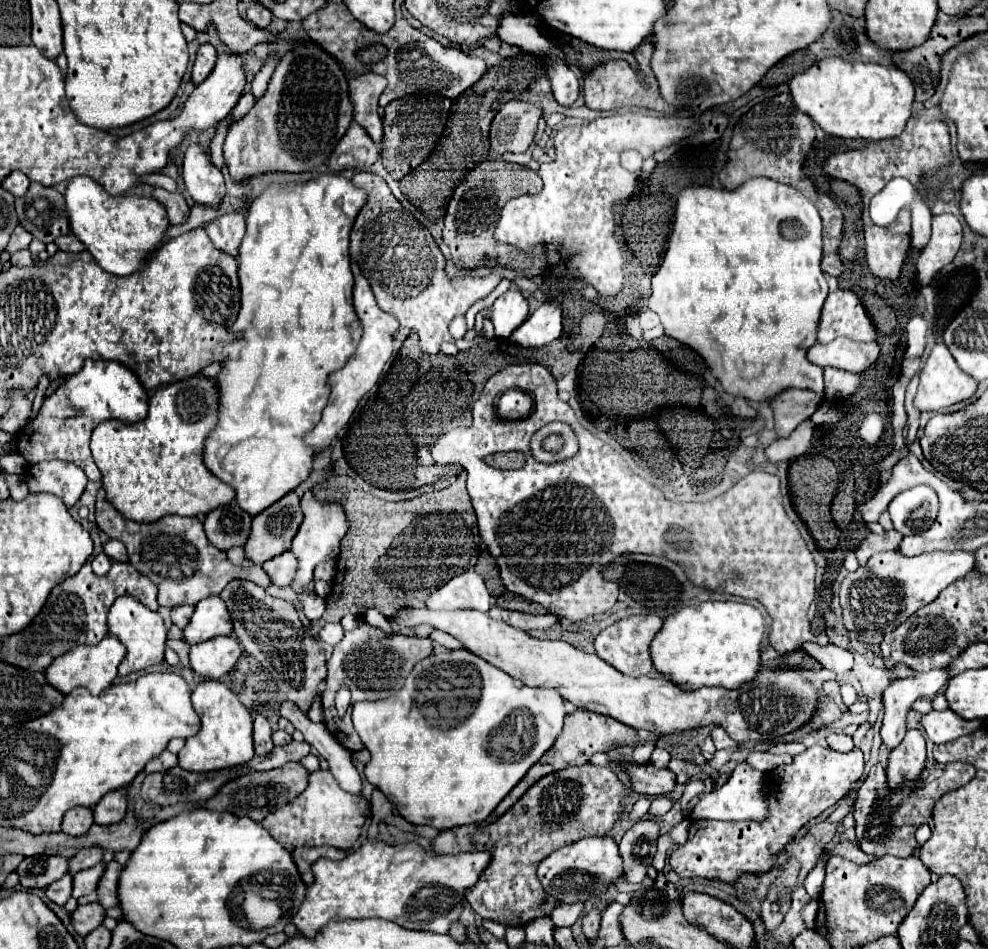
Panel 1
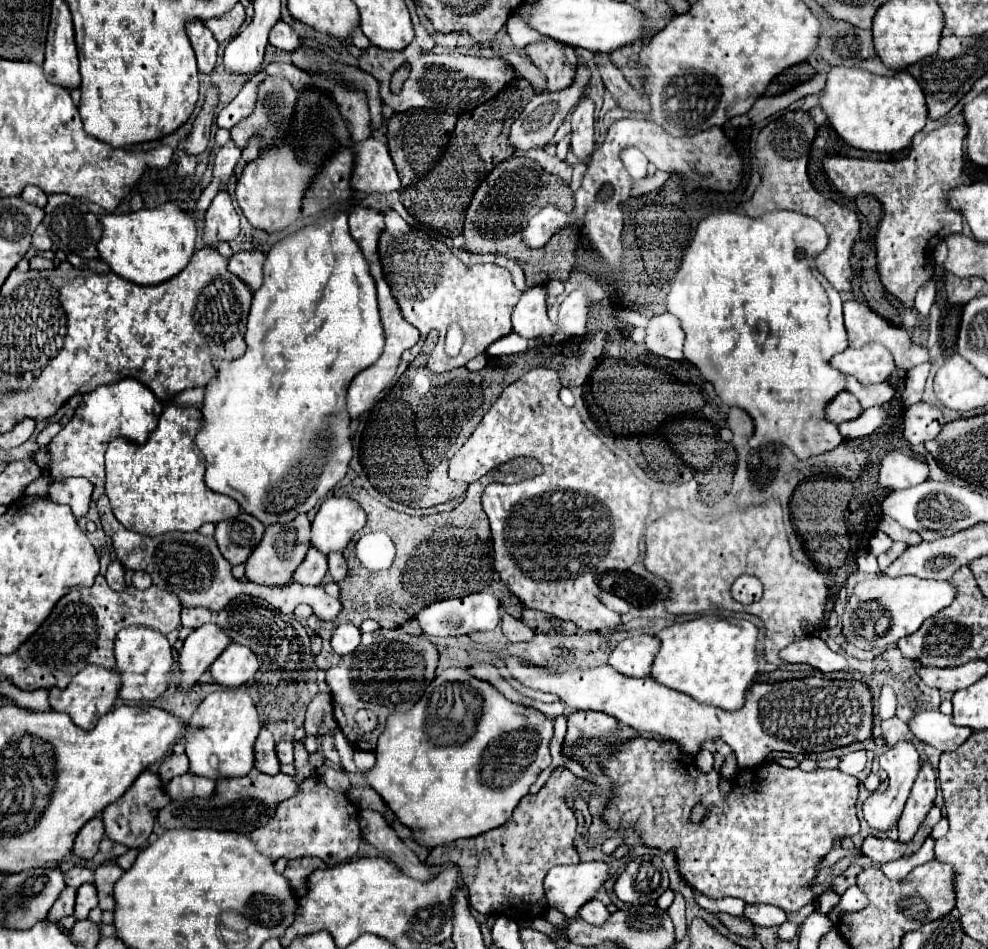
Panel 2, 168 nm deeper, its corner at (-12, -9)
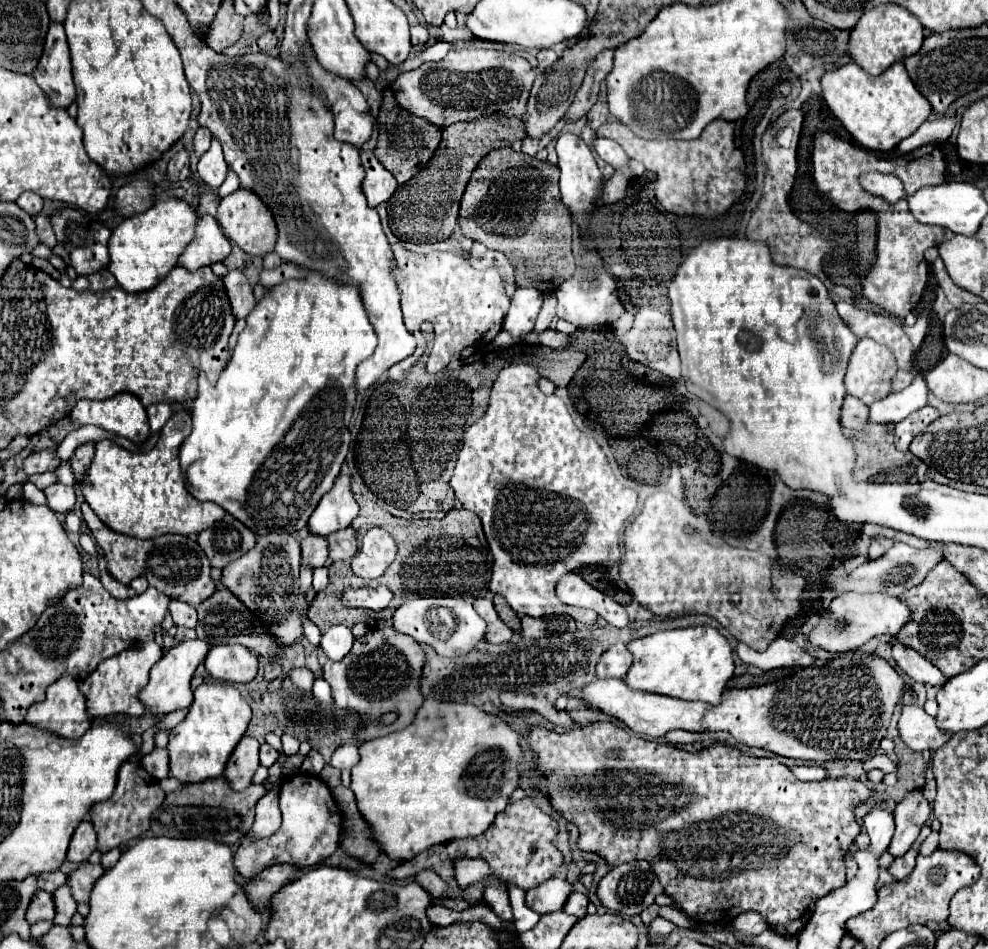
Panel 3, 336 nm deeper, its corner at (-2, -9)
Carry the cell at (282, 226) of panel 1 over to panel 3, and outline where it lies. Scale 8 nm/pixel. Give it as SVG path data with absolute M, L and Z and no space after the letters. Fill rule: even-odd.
M307 270L307 280L287 280L283 284L267 290L265 298L261 302L257 302L255 310L247 316L247 326L239 334L233 358L231 358L229 366L221 372L217 384L211 386L207 382L207 378L203 378L203 374L199 376L199 394L193 400L193 412L191 412L193 432L189 434L189 438L183 442L183 446L179 450L179 462L181 462L181 470L183 470L183 478L185 478L185 488L191 492L191 496L197 498L199 502L219 504L225 512L233 514L237 520L241 520L249 530L253 530L259 536L271 534L271 532L293 534L293 532L299 532L301 528L305 528L307 520L313 514L313 510L317 508L321 496L333 488L333 480L339 474L341 464L345 462L345 456L347 456L347 450L351 444L349 422L351 422L351 414L353 414L355 400L357 400L355 368L359 362L363 362L365 358L369 358L373 354L375 346L377 346L377 334L363 310L363 302L359 298L359 288L337 284L333 280L327 280L319 272ZM285 488L293 488L293 492L295 492L293 504L283 502Z

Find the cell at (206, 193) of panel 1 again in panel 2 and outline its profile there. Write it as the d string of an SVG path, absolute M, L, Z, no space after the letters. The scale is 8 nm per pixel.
M219 190L213 198L207 214L205 214L205 228L203 228L203 242L205 246L215 248L219 240L233 240L239 234L239 214L233 206L233 200L227 190Z

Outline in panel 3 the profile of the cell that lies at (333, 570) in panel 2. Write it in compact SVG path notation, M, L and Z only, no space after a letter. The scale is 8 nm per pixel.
M351 526L347 530L329 534L327 540L329 540L329 560L331 562L353 558L357 552L357 534Z

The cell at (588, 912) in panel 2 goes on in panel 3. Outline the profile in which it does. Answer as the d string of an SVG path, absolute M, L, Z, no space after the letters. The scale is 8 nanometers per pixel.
M573 892L573 894L567 898L567 902L565 902L565 906L563 906L563 912L573 914L573 916L577 916L577 918L583 918L585 912L587 912L587 904L589 904L589 900L587 900L585 894Z

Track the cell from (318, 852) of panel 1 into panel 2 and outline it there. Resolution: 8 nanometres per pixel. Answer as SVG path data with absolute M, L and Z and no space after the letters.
M295 858L295 860L289 860L283 874L289 878L295 894L305 896L307 894L307 878L317 868L327 868L327 864L319 858Z

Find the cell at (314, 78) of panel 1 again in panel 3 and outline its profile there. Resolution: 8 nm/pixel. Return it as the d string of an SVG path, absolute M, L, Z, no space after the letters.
M239 188L233 194L229 194L227 198L221 200L219 204L219 212L217 212L217 222L225 234L225 238L229 238L231 244L239 246L243 252L251 254L251 256L265 256L269 252L273 252L275 242L277 242L277 226L275 220L271 218L271 212L267 212L267 206L263 206L263 202L259 202L259 196Z

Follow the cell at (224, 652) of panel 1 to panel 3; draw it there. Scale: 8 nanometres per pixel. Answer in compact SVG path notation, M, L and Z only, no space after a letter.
M223 644L213 646L205 658L207 672L223 682L247 684L257 676L259 664L257 656L251 654L245 646Z

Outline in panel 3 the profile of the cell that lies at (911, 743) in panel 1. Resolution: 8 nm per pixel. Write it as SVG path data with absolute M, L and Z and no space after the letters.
M921 790L909 792L909 796L895 808L895 836L889 844L891 856L903 856L917 840L921 828L929 820L931 808L925 802Z

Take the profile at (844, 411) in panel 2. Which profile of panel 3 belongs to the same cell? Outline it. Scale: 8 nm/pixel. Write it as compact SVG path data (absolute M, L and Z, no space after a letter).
M847 396L843 402L843 414L841 414L841 424L847 430L861 430L867 432L869 426L869 406L863 404L855 396Z

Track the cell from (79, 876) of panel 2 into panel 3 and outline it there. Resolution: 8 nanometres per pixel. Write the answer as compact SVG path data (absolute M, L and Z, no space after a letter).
M57 870L57 872L47 872L47 874L41 874L41 876L37 878L37 888L39 888L39 890L45 890L45 892L53 892L53 890L57 890L59 886L63 886L65 880L67 880L67 874L63 874L61 870Z

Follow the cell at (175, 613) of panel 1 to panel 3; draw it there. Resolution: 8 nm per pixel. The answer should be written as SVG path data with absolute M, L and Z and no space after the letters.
M173 600L171 606L169 606L169 612L173 616L175 626L195 628L195 624L197 624L197 612L195 612L193 606L189 606L185 602L179 602L179 600Z

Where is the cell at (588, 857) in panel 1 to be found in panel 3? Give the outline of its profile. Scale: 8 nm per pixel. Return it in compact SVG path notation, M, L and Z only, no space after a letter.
M551 878L531 890L527 890L525 904L537 914L549 914L563 908L567 896L571 894L571 884L559 878Z

